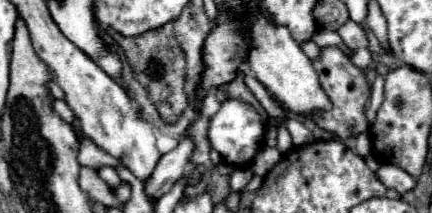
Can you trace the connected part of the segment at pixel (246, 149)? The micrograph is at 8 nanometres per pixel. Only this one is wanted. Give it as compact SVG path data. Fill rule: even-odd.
M228 99L222 103L220 111L212 117L208 139L210 139L212 147L224 157L226 163L230 163L234 167L246 167L252 163L254 155L262 147L264 125L254 107L250 107L248 103L238 101L238 99Z

